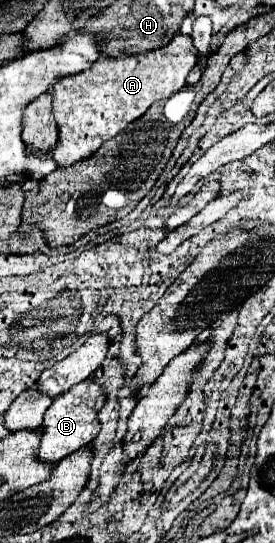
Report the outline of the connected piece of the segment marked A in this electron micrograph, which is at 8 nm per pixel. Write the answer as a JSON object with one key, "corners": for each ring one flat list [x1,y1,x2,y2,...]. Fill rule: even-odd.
{"corners":[[178,32,164,48,146,50,142,54,122,54,118,58,100,56,90,70,58,78,52,86,52,114,58,124,58,142,54,150,50,150,50,158,58,162,58,168,88,158,102,142,114,138,132,120,140,118,150,104,178,92,196,62,198,50,194,50,192,38]]}

